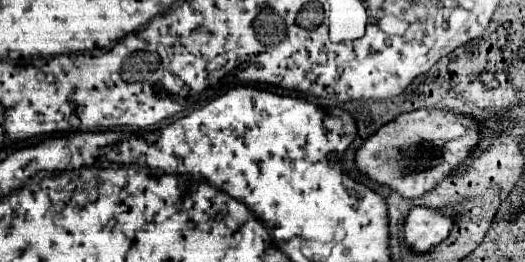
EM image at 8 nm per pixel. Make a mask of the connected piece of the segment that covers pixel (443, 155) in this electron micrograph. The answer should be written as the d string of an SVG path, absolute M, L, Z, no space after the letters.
M418 109L402 113L394 121L380 127L356 151L356 165L372 181L388 185L406 199L420 197L434 189L438 181L448 177L476 147L480 139L478 123L440 109Z

